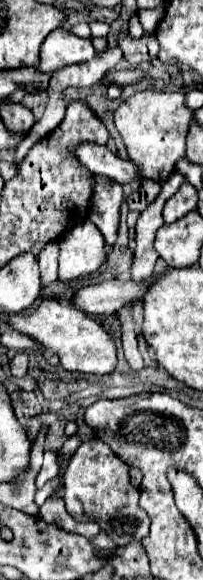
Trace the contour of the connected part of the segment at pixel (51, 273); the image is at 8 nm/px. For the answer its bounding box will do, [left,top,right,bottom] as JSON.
[39,243,59,289]

